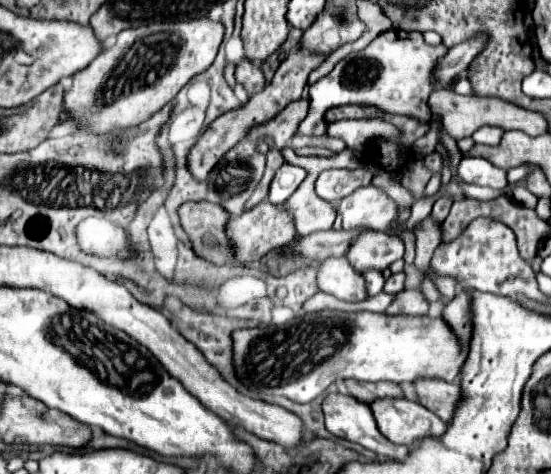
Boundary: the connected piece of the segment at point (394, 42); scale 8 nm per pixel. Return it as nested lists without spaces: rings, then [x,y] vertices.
[[[388,30],[370,42],[364,50],[352,52],[342,58],[330,74],[310,86],[310,110],[298,126],[298,132],[310,136],[322,136],[326,132],[324,112],[344,104],[372,104],[386,112],[408,114],[412,118],[430,122],[432,112],[428,108],[428,96],[432,92],[432,68],[440,56],[446,54],[446,46],[428,46],[420,32]]]

